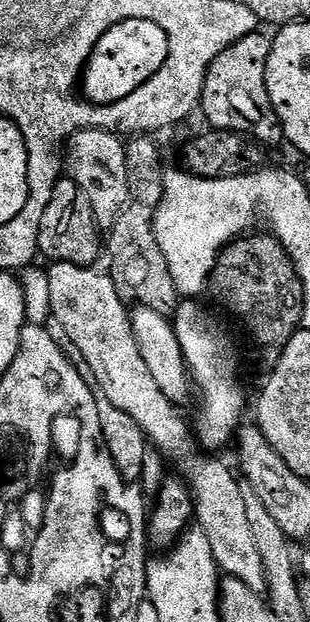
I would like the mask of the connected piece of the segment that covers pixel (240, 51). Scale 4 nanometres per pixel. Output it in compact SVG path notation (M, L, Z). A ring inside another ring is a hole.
M258 30L239 38L239 42L227 46L227 50L223 50L223 54L219 54L219 58L215 58L215 62L211 62L211 66L207 70L207 78L203 82L199 112L200 115L205 115L205 120L209 123L206 125L210 129L218 132L241 132L245 136L252 136L262 146L270 146L269 144L282 143L283 133L281 120L277 117L277 112L269 97L265 77L265 67L267 58L271 54L273 36L269 34L264 36L263 32Z

